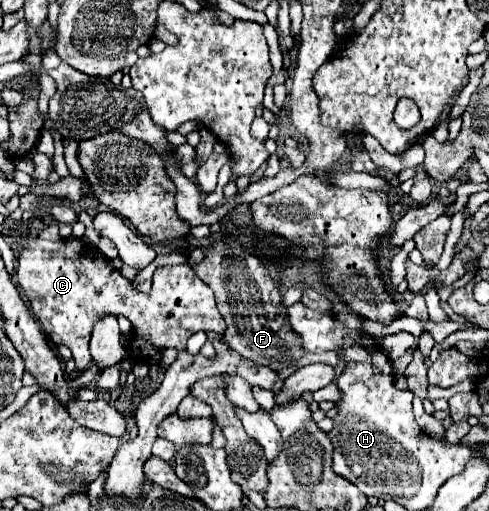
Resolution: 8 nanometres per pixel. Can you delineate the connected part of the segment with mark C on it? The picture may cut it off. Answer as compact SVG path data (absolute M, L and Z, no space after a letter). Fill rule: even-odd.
M35 239L25 247L17 259L17 281L29 299L31 313L41 323L43 331L55 345L67 345L73 353L77 369L87 369L93 358L89 342L93 325L103 315L127 317L133 325L129 333L129 359L133 363L149 363L153 355L163 353L169 347L177 351L185 349L187 339L197 331L213 331L217 335L225 333L225 321L217 311L213 291L189 265L163 265L153 273L151 293L145 295L133 287L133 281L121 275L107 257L97 253L95 247L83 245L81 253L73 253L77 239L41 241ZM93 255L93 257L89 257ZM31 271L35 279L29 279Z

